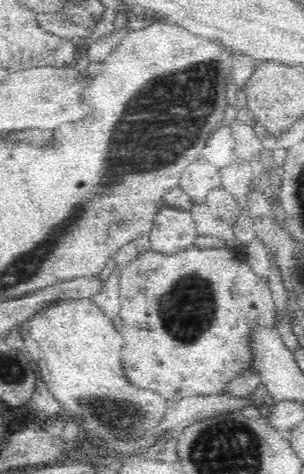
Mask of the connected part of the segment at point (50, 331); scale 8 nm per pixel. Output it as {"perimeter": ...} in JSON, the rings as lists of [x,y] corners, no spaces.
{"perimeter":[[[56,298],[44,308],[40,308],[27,320],[21,321],[20,327],[23,349],[33,361],[38,376],[48,387],[52,395],[61,404],[63,410],[72,411],[72,415],[80,419],[83,432],[92,433],[102,441],[126,439],[137,436],[144,430],[156,427],[164,417],[168,401],[150,390],[132,387],[120,367],[122,334],[117,321],[106,316],[91,298]]]}

